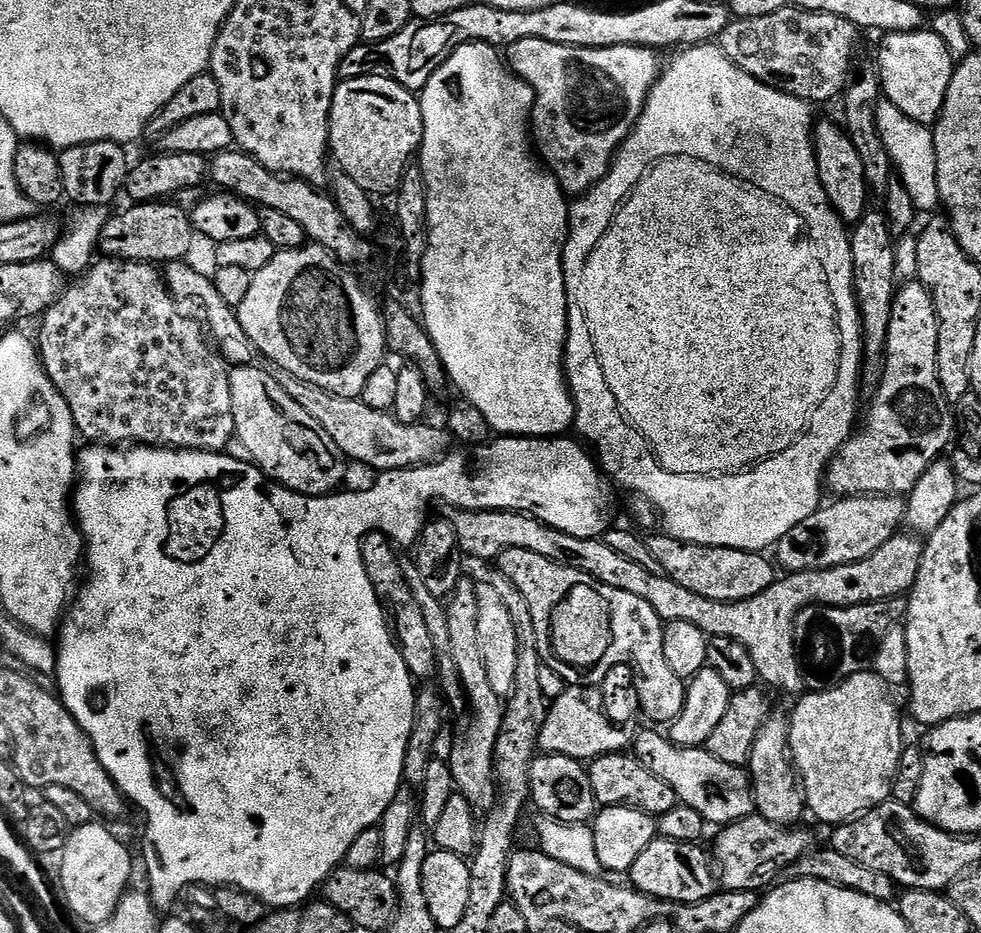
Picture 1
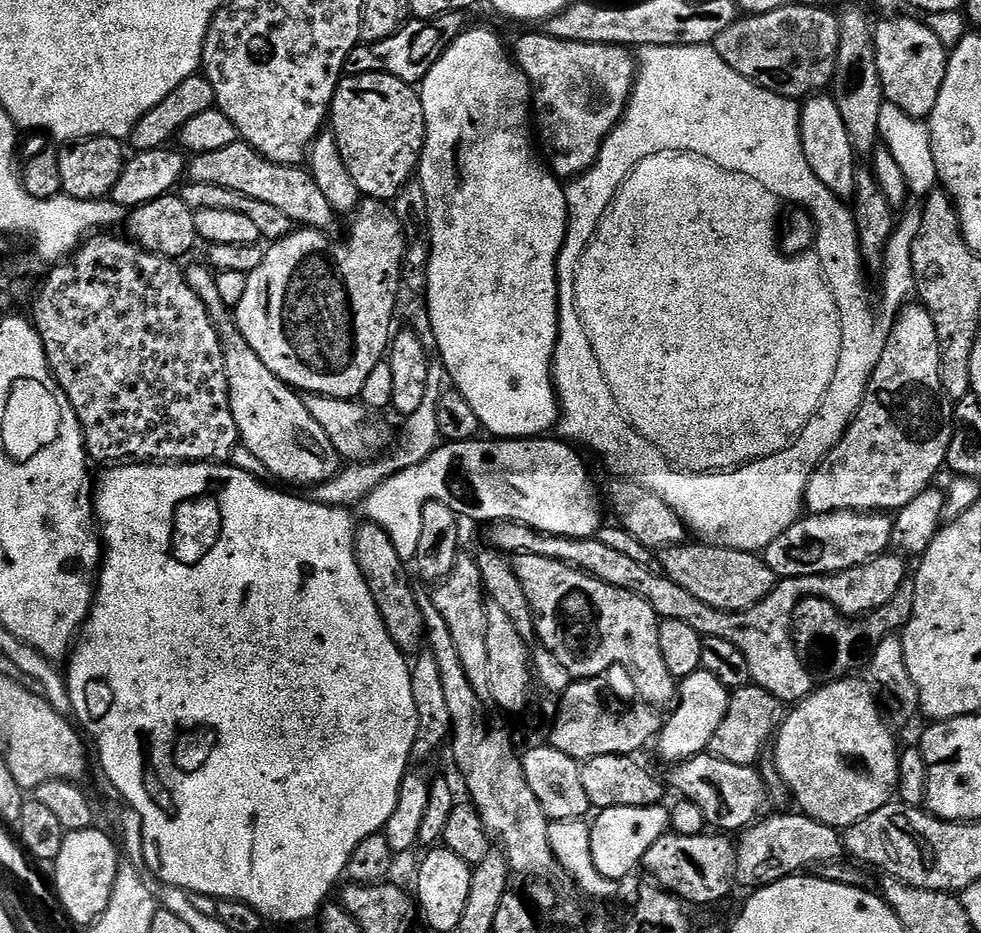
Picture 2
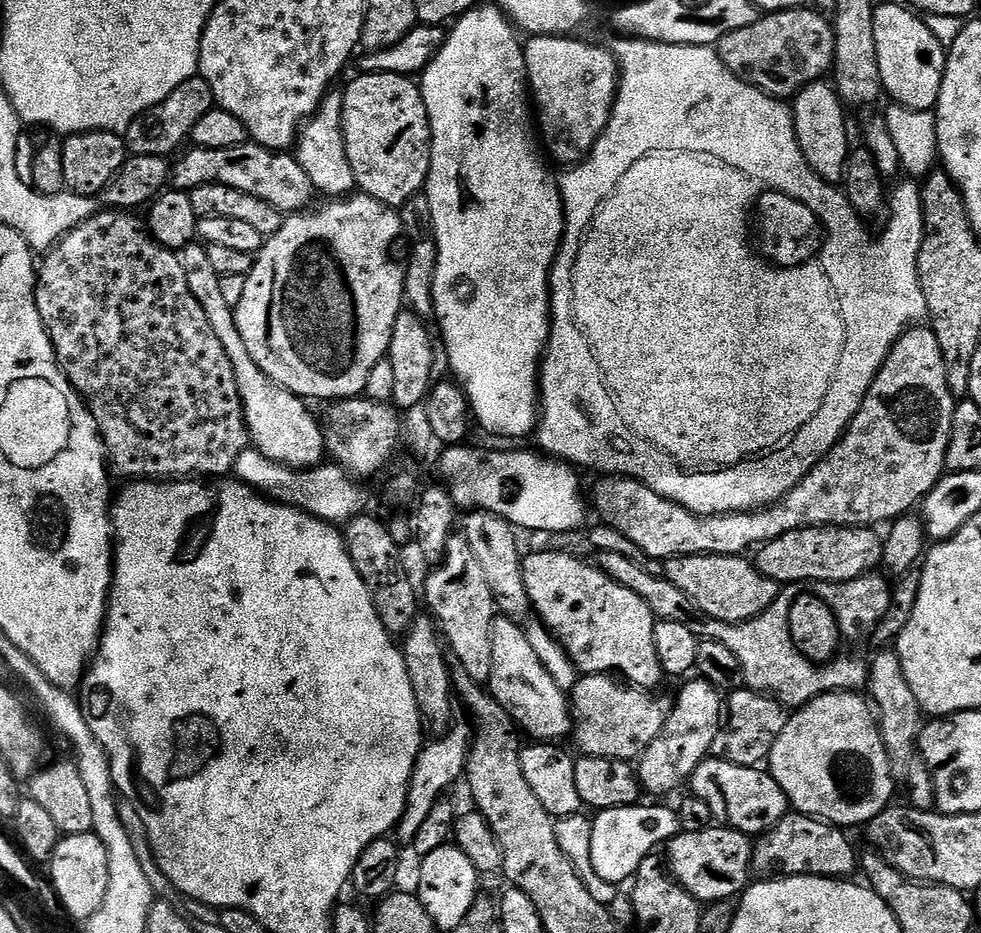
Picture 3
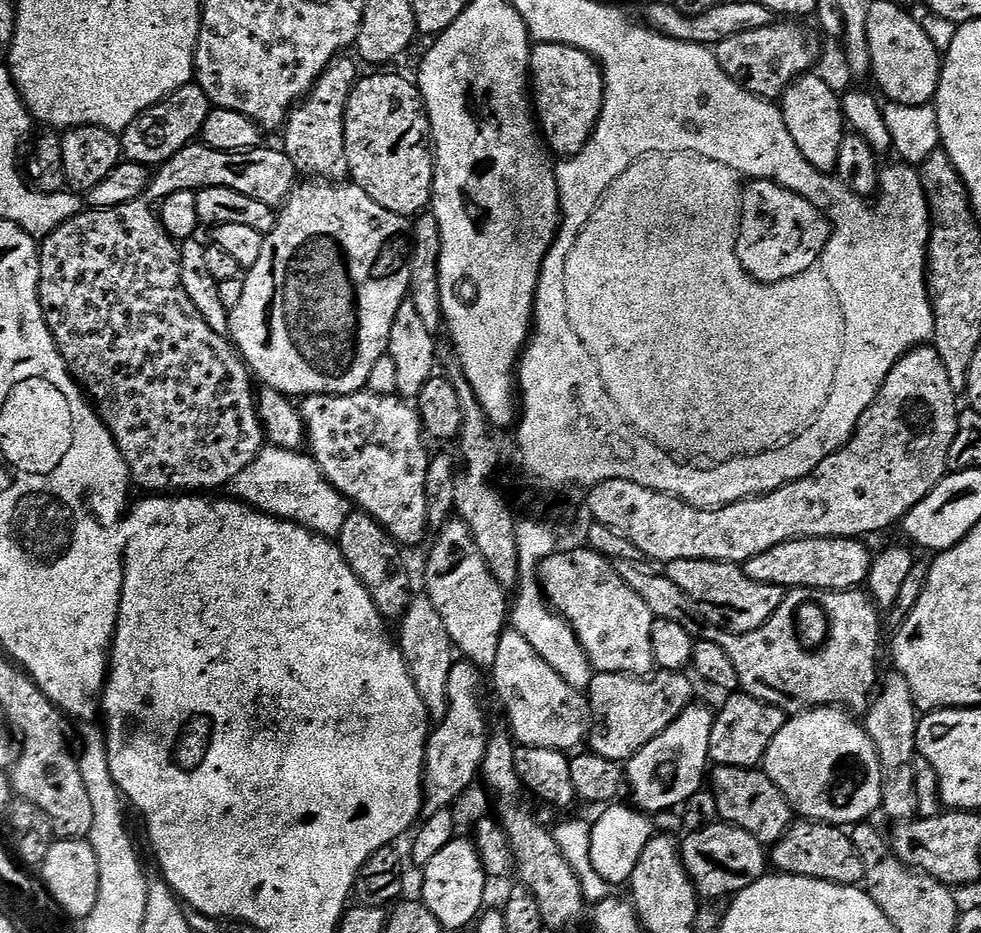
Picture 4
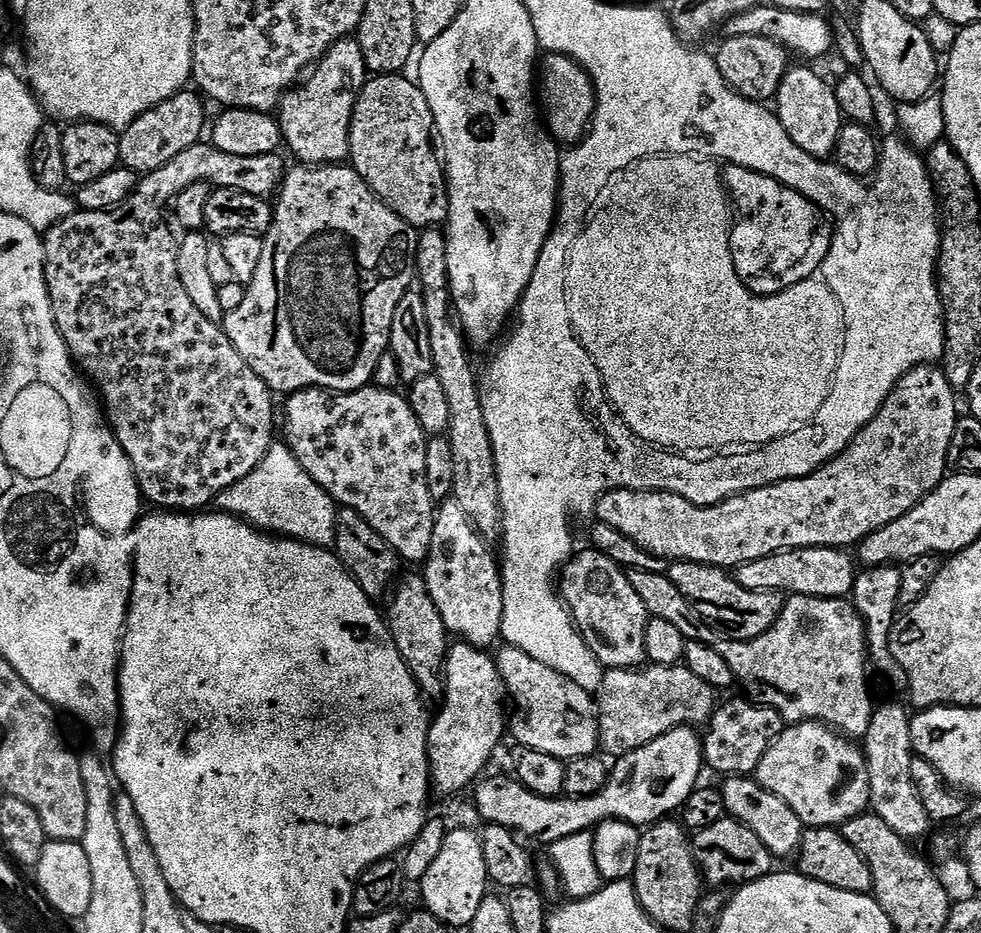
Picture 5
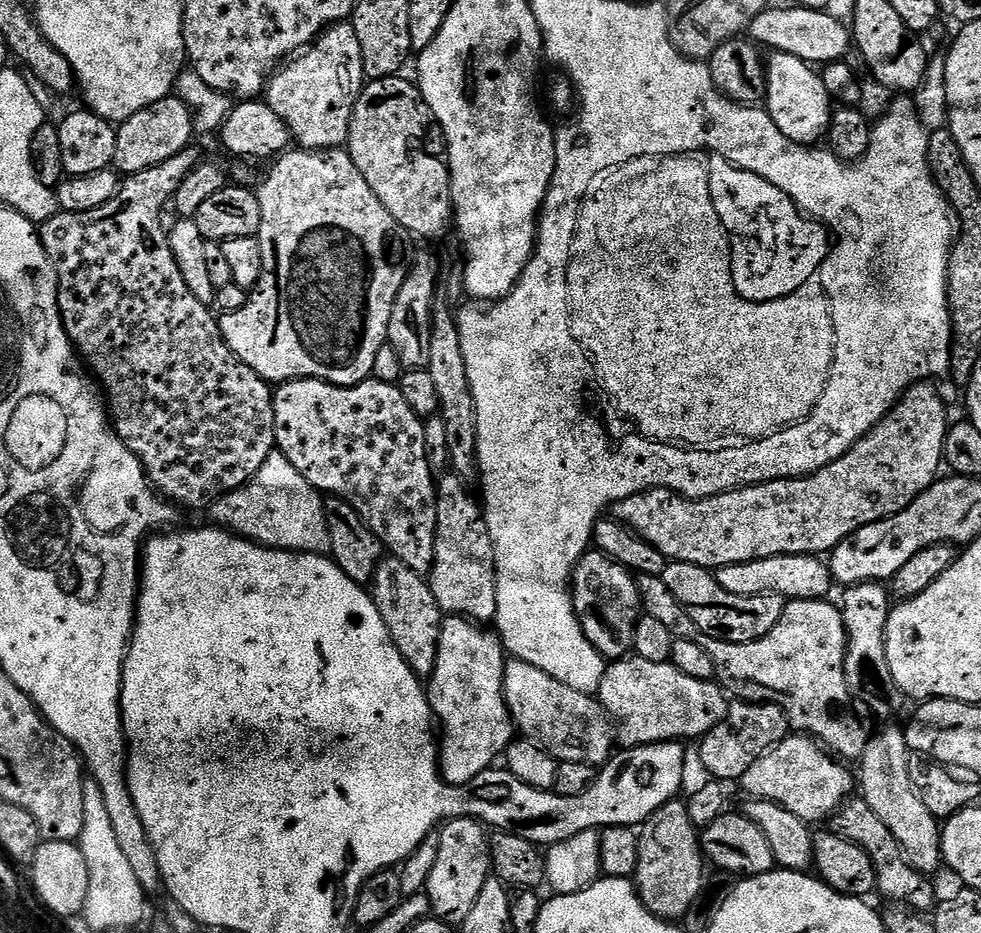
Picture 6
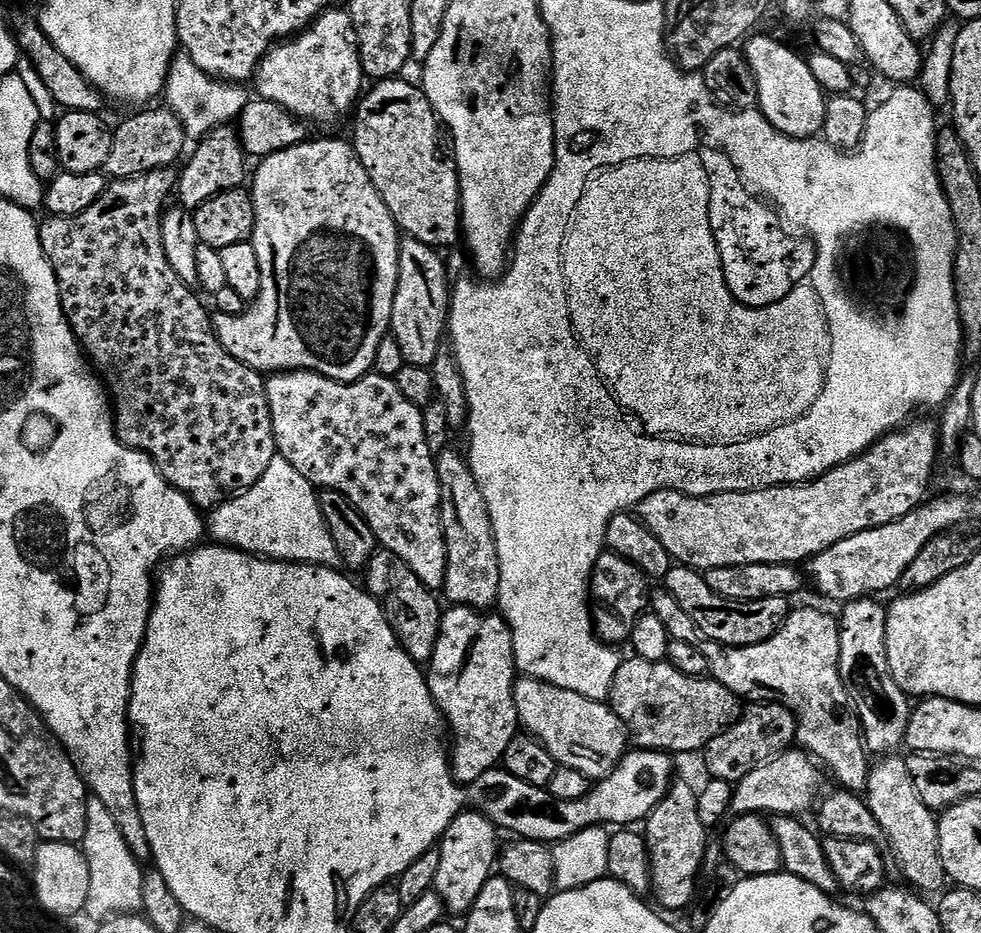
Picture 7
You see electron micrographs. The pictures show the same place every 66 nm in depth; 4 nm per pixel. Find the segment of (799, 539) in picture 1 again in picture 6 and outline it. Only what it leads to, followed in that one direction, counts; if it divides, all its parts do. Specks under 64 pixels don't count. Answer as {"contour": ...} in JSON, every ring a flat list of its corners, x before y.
{"contour":[[819,555,811,556,775,556,774,558,758,558,754,562,738,562,730,566,715,569,714,575,718,586,722,590,730,590,730,594,742,594,742,598,751,596,782,596,788,600,822,600,829,595,828,591,834,588,832,570,827,563,824,564]]}

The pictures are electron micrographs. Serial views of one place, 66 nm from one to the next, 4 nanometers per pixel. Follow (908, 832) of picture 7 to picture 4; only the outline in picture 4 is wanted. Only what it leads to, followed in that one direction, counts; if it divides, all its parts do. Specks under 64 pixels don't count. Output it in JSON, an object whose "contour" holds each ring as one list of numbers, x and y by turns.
{"contour":[[899,674,885,675,874,699,869,703,868,711,863,717,862,723,868,729,868,736,874,742,878,750,878,758,882,766,882,800,880,807,883,815,889,816,889,821,899,822,902,820,913,819,917,815,916,799,914,798,914,770,912,764,918,755,916,750,916,731,920,725,920,716,910,686,906,678]]}

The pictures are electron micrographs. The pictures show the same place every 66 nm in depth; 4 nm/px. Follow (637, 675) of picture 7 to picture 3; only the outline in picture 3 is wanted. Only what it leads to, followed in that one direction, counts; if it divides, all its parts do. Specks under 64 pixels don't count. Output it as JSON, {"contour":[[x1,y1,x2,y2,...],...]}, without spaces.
{"contour":[[594,672,581,675,576,685,570,689,570,736,576,739,577,753,594,758,636,762,643,756,650,742,658,738,662,726,666,726,666,718,672,712,674,703,671,695,656,696,660,694,619,682,624,683,615,675]]}

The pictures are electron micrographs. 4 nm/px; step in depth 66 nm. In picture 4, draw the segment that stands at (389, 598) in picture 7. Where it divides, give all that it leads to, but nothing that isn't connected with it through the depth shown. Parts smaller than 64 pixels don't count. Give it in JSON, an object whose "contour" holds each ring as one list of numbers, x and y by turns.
{"contour":[[416,594,400,617,398,627,398,647,418,690,418,698,422,698,429,717,442,718,448,709,448,683,454,667,454,649,450,634,446,634,446,625,438,610,434,610,434,602,426,594]]}

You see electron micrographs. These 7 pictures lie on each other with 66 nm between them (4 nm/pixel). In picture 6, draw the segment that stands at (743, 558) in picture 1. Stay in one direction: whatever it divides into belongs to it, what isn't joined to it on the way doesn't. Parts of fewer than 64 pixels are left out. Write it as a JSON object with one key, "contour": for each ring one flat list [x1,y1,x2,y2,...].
{"contour":[[673,560,664,571,663,580,670,586,670,594,688,611,690,618,705,632,716,640,725,640,731,644,749,644,774,630,778,618,782,618,786,600,782,596,751,596,742,598,742,594,730,594,718,586,715,575,709,569]]}

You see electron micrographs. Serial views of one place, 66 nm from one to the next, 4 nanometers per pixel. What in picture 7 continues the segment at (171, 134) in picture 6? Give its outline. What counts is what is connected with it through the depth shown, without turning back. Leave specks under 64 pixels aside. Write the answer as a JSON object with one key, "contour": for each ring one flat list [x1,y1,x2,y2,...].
{"contour":[[167,106,159,107,137,111,140,112,137,116,122,121,118,126,115,125,110,142,110,158,106,158,103,167,103,171,113,181,128,180,131,176,141,176,150,170,173,167,177,163,175,160,180,155,185,155,186,137,182,130,182,122,178,122,178,118]]}

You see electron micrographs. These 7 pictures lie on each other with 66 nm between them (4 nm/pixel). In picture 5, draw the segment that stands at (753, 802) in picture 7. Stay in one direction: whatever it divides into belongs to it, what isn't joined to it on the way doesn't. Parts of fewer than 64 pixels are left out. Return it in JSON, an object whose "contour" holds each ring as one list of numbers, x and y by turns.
{"contour":[[814,720,785,727,758,762,754,779,770,794,778,794,808,828,839,826,870,808,870,774,863,747]]}

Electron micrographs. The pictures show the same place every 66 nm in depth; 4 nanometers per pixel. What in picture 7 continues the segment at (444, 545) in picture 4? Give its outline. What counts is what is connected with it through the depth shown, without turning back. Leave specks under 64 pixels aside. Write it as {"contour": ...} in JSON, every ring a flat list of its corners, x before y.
{"contour":[[445,450,436,456,436,469,440,479,440,524,444,528,446,542,446,578,442,596,449,605,457,608,474,608,492,610,500,599,500,567,498,566,498,550,496,539,492,533,490,514,486,506,486,498,482,498,482,490,478,490,478,482,474,482,474,474,470,470,467,459,453,450]]}

